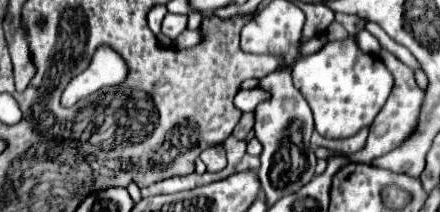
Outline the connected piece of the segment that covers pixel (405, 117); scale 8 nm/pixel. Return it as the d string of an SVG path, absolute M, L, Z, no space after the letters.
M382 50L378 56L386 64L386 68L392 72L394 88L392 88L392 94L390 94L388 102L384 104L384 108L380 110L380 114L374 118L374 122L370 126L370 136L366 140L366 148L362 148L362 152L354 152L354 154L348 156L350 162L358 162L358 164L370 164L374 158L384 156L394 146L402 144L404 138L412 134L412 130L418 122L418 112L420 112L420 106L422 106L422 98L424 98L422 88L418 88L418 84L414 80L414 72L406 64L402 64L394 54L390 54L386 50Z

